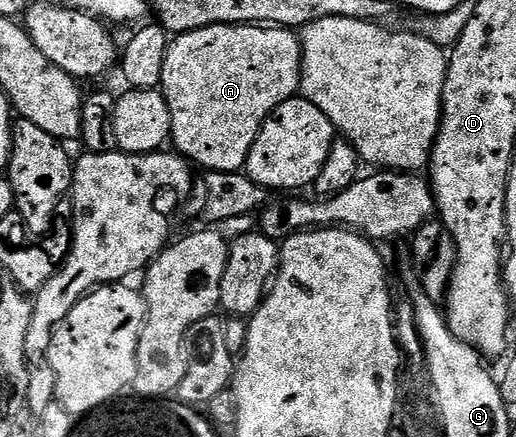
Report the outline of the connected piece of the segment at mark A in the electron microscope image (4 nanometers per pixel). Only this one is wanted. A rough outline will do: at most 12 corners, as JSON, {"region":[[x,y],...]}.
{"region":[[297,31],[175,35],[161,94],[177,155],[242,172],[302,87]]}

